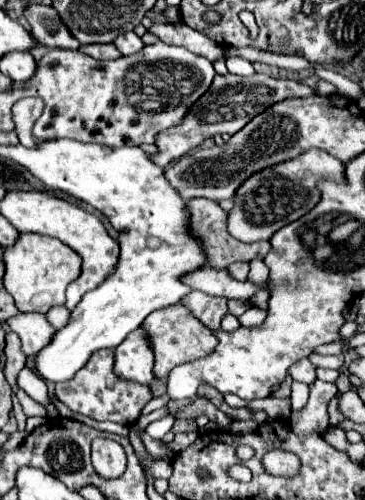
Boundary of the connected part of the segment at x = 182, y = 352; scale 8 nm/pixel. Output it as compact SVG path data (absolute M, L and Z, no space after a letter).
M181 303L152 312L147 316L147 320L143 322L143 326L149 332L151 346L153 346L153 352L155 352L153 372L163 380L167 378L171 368L175 368L177 364L183 364L187 360L191 362L191 360L203 358L215 348L213 334L195 316L191 316L191 312Z

